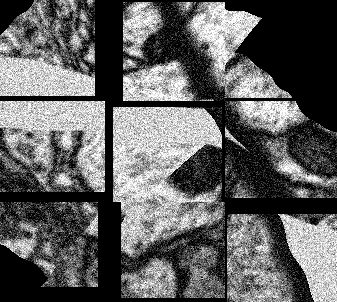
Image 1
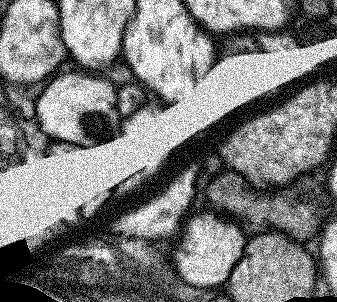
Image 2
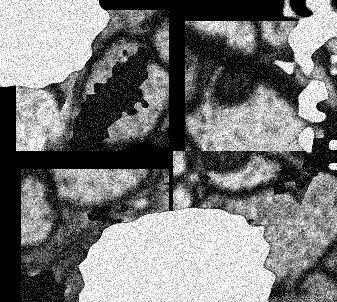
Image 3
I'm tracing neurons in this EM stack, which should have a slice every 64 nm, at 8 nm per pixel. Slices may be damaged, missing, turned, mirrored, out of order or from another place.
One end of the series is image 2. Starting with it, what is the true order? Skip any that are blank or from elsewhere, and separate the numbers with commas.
2, 3, 1

